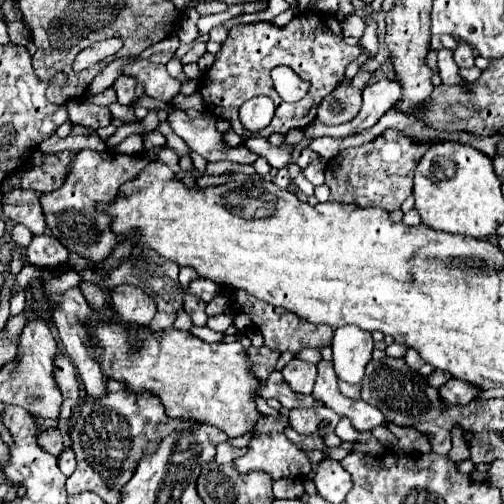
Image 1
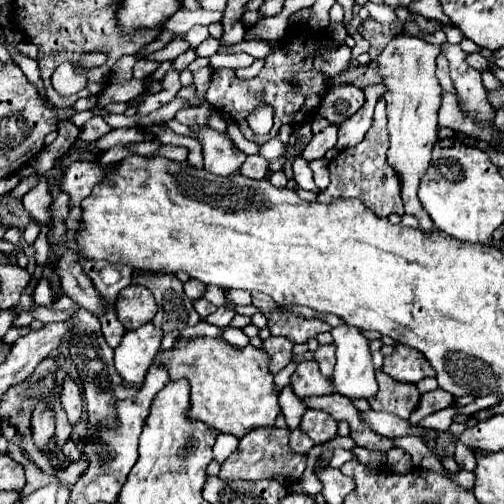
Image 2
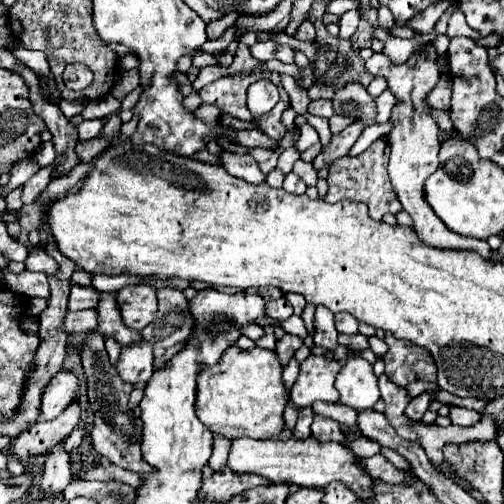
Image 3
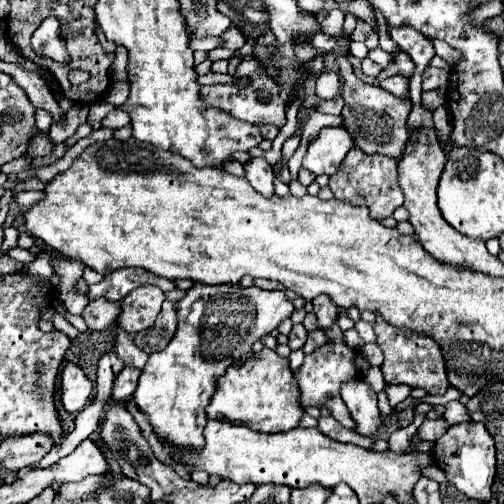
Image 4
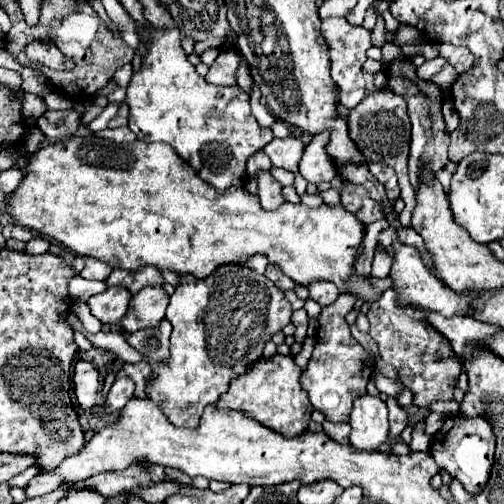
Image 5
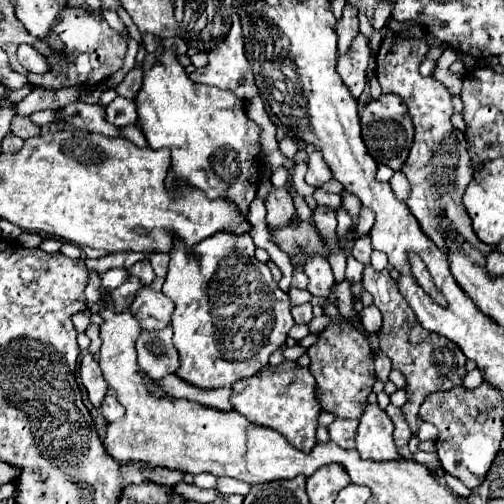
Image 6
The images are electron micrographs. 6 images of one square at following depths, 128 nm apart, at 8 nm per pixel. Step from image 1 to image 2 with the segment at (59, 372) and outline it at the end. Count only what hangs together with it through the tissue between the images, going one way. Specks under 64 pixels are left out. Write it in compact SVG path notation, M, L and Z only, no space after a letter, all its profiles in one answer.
M64 376L62 392L64 392L64 410L68 414L68 422L76 424L80 420L82 404L84 404L82 402L82 390L80 390L80 386L70 376Z

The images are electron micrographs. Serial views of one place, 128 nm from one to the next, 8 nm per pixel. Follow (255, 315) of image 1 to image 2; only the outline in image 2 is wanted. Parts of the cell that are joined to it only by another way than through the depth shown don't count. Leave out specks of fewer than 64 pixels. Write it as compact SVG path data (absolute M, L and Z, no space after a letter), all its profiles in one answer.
M252 292L252 304L268 318L268 328L272 336L284 336L292 344L306 344L310 338L316 338L320 332L330 332L332 326L320 318L304 318L292 310L284 310L274 304L270 296Z

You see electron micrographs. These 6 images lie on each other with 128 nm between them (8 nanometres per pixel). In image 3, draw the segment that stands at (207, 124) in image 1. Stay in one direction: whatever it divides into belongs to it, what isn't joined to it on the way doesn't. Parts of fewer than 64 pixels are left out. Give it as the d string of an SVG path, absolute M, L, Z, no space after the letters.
M222 150L218 160L226 172L248 183L260 184L266 179L258 168L258 162L250 154L236 154L230 150Z

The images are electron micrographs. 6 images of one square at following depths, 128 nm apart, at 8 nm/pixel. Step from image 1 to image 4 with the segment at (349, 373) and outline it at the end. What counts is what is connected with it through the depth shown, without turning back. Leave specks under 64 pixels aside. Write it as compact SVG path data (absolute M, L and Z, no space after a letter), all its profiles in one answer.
M358 378L358 380L344 382L340 394L356 422L356 432L362 436L372 436L382 424L380 410L376 406L378 402L376 392L362 378Z

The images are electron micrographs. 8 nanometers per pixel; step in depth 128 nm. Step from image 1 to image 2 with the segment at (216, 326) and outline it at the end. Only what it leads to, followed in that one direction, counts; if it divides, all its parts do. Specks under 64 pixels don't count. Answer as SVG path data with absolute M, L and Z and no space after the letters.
M228 302L228 306L226 308L218 308L214 314L210 314L208 318L206 318L206 322L210 322L210 324L214 324L214 326L220 326L220 328L224 328L224 326L228 326L230 324L230 320L234 318L234 304L232 302Z

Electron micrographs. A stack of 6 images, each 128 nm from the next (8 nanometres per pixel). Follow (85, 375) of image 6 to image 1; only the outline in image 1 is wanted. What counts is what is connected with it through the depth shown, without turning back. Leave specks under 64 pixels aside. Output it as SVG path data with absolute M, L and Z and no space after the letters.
M48 428L44 430L40 436L38 436L38 444L50 452L52 456L60 456L64 452L64 442L62 442L62 436L56 428Z

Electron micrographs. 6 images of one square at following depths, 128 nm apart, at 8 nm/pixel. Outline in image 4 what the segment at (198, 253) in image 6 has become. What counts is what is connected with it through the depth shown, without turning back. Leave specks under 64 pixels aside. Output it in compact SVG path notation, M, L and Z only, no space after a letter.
M196 282L186 292L186 296L178 302L180 324L178 324L176 336L162 352L150 354L144 366L144 372L138 380L138 388L134 392L134 402L138 410L146 414L146 420L154 428L154 434L164 444L164 448L172 448L176 452L204 448L204 436L202 436L206 426L204 408L208 406L208 400L212 398L216 380L220 378L220 374L226 372L228 364L232 364L232 358L230 358L232 350L240 346L242 352L250 352L256 340L260 340L264 334L270 334L282 320L290 318L292 312L294 312L294 306L284 292L268 292L256 286L250 286L250 288L240 288L232 284L206 286Z

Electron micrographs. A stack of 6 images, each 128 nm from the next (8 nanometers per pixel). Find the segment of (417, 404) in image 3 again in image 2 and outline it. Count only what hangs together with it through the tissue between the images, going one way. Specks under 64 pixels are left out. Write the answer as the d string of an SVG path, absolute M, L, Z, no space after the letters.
M436 388L436 390L422 396L422 402L418 406L418 414L410 416L410 420L412 420L410 424L420 424L422 418L426 418L426 416L430 416L430 414L442 410L442 408L450 408L454 404L456 404L456 398L450 396L450 392L446 392L442 388Z

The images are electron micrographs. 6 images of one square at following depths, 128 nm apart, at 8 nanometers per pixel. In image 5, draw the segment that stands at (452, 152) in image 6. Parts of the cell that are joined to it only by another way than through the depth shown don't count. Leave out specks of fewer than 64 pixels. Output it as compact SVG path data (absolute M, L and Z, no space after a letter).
M408 60L394 62L388 70L388 88L402 96L408 102L408 116L412 122L412 142L410 142L410 182L416 186L418 174L422 168L432 170L432 174L442 182L444 190L448 190L448 184L452 180L452 174L456 172L456 164L448 160L448 144L450 144L450 134L444 130L444 120L440 114L442 98L440 98L440 88L420 80L414 72L414 66Z

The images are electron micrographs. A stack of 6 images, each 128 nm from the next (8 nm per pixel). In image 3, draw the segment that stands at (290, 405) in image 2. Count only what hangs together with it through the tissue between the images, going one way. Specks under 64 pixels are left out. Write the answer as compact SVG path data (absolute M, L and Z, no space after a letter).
M292 358L290 364L288 364L288 368L283 369L282 378L288 394L290 393L290 390L292 390L292 386L294 386L294 382L296 382L296 378L298 378L298 368L300 368L300 366L298 366L296 360Z

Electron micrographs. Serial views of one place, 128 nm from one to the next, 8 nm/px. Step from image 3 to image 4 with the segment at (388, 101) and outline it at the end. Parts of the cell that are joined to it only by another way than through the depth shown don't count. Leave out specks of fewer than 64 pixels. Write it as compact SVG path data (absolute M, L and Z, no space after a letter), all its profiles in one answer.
M392 76L388 80L382 80L380 86L386 92L394 94L396 98L410 98L410 94L408 94L408 78L404 78L404 76Z

